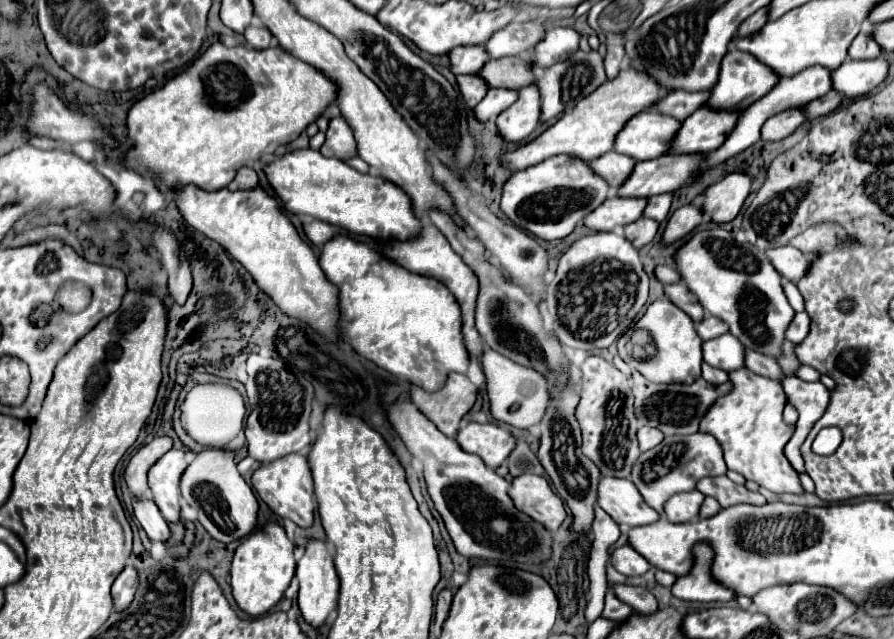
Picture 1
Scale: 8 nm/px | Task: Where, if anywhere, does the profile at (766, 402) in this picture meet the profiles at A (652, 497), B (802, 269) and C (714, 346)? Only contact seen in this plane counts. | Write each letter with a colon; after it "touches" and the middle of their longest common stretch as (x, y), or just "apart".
A: touches (720, 444)
B: apart
C: touches (737, 370)

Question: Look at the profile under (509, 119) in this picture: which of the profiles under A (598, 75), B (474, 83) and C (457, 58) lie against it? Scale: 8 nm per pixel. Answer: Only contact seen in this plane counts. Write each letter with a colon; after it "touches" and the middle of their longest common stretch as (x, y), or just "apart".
A: touches (540, 100)
B: apart
C: apart

